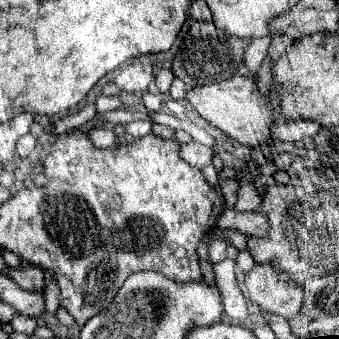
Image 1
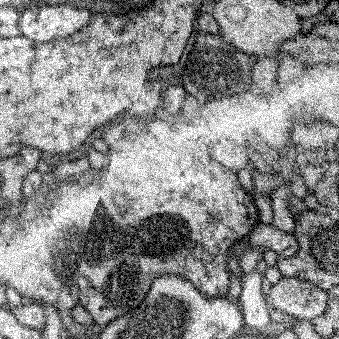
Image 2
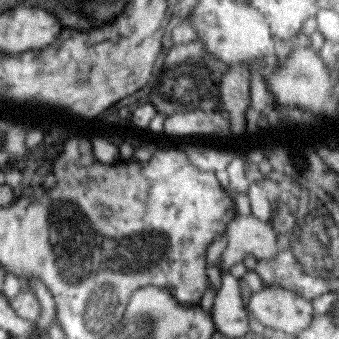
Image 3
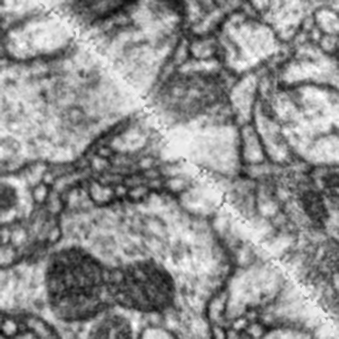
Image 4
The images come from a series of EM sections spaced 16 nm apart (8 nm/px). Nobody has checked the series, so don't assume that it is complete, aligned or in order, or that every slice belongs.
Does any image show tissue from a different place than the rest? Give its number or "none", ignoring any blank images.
none

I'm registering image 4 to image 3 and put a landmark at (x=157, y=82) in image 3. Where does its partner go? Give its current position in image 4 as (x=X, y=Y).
(x=164, y=90)

